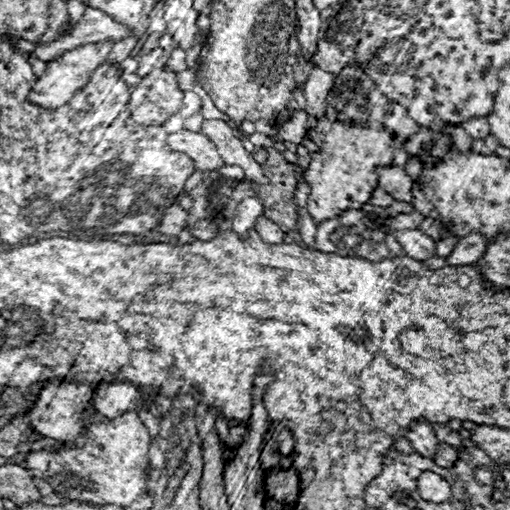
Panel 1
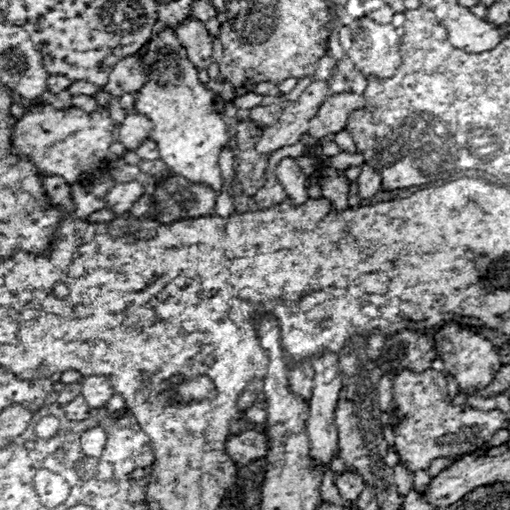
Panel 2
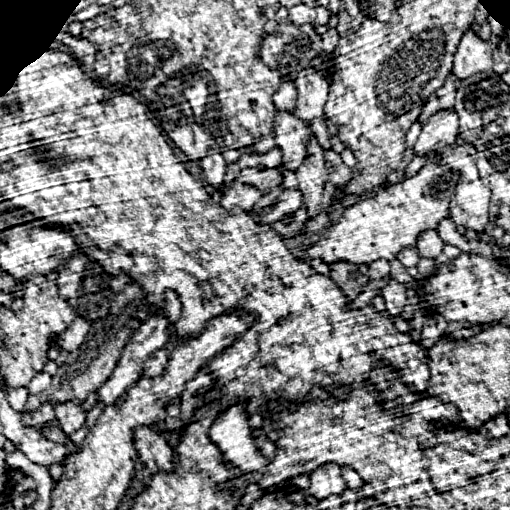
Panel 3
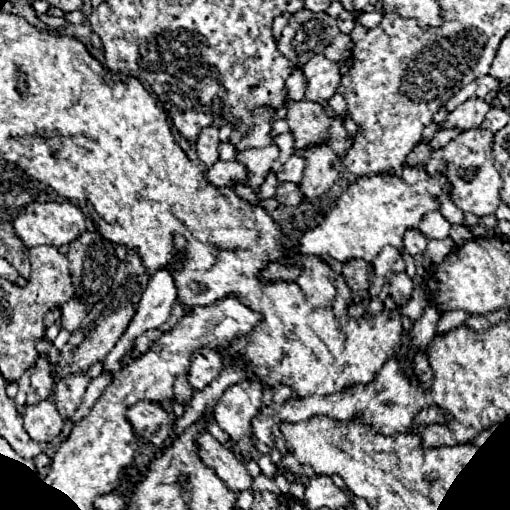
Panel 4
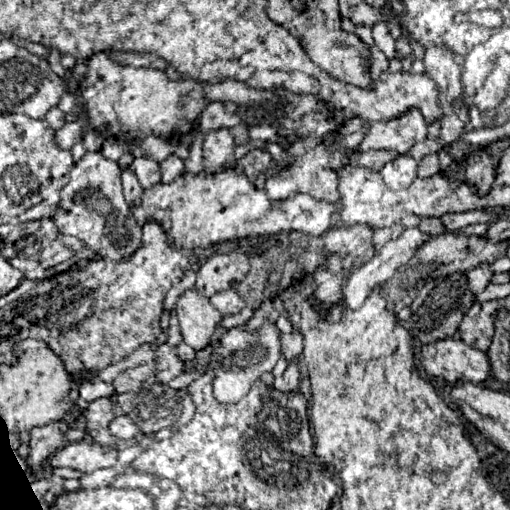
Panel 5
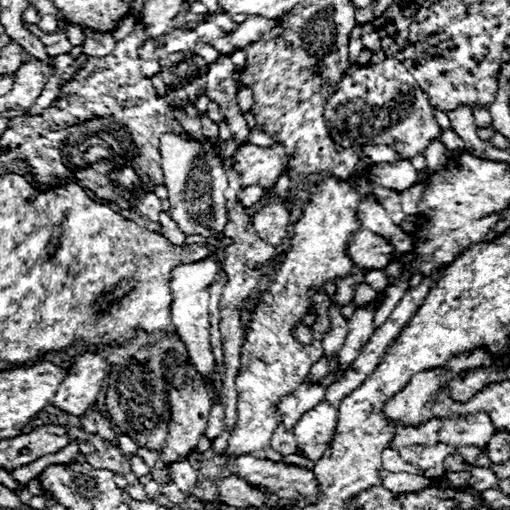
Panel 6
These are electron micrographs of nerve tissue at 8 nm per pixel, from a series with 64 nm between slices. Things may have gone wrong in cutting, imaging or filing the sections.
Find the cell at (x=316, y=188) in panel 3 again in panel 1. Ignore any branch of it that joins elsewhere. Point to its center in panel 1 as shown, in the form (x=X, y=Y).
(x=231, y=150)

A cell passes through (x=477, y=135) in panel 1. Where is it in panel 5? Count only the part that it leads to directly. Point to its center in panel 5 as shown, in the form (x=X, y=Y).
(x=55, y=118)

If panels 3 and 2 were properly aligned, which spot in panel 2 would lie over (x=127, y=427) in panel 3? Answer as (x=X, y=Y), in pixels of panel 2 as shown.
(x=292, y=445)

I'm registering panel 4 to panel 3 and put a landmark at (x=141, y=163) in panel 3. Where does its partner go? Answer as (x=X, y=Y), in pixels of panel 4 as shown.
(x=144, y=150)

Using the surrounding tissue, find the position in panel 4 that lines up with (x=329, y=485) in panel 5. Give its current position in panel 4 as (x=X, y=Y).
(x=117, y=61)

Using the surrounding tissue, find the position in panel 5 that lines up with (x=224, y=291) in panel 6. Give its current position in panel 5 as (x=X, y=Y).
(x=325, y=272)

